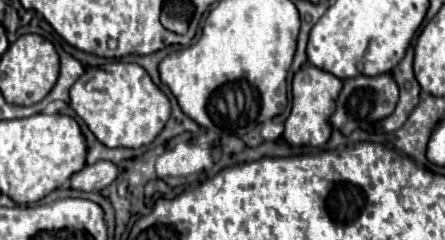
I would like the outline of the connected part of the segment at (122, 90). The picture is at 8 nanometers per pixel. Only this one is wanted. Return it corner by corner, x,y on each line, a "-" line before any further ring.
110,62
86,72
70,88
70,106
90,132
108,148
140,148
156,140
170,118
166,94
150,80
138,64

